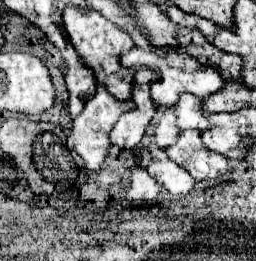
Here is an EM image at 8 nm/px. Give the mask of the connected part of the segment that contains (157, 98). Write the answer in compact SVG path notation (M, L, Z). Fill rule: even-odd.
M132 48L128 54L124 54L122 62L124 62L124 66L128 66L128 68L146 66L146 68L150 68L150 70L160 72L160 76L162 76L160 82L152 84L152 100L154 100L158 106L174 106L184 92L190 92L190 94L200 96L200 98L206 98L206 96L218 92L218 90L224 86L224 78L222 78L214 68L202 68L194 58L190 58L190 56L186 56L186 54L178 54L178 52L172 50L172 48L166 48L166 56L164 56L164 58L156 56L154 52L148 52L148 50Z

